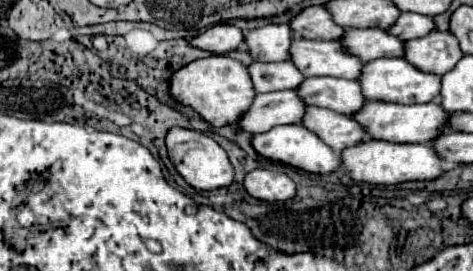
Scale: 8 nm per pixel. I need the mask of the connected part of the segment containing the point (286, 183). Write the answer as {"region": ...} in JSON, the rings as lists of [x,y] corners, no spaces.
{"region":[[[255,169],[247,173],[245,189],[251,197],[261,201],[287,201],[297,193],[291,177],[269,169]]]}

